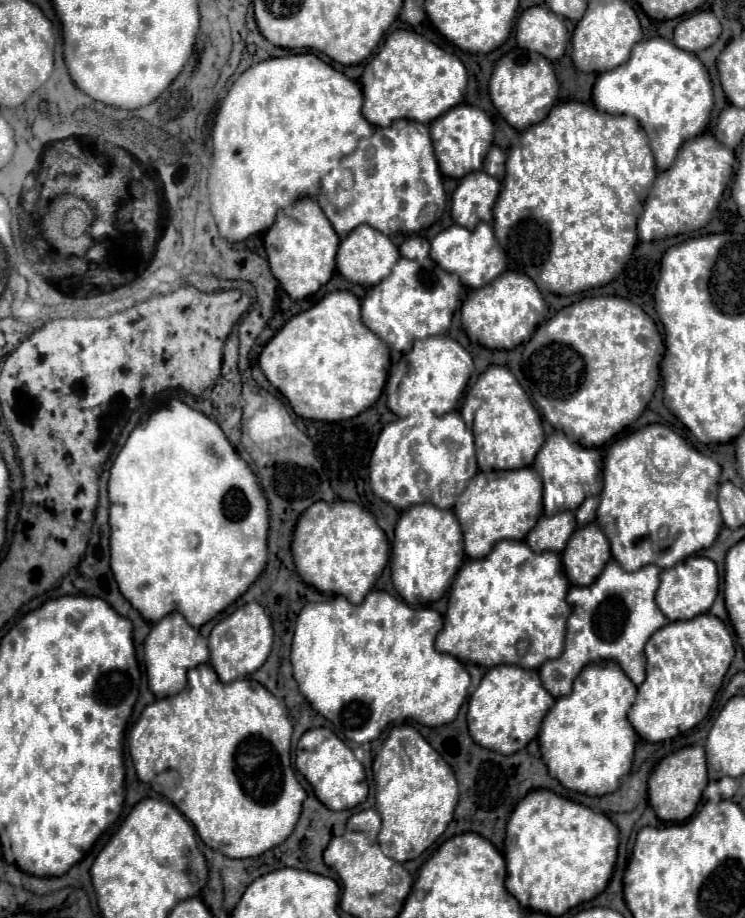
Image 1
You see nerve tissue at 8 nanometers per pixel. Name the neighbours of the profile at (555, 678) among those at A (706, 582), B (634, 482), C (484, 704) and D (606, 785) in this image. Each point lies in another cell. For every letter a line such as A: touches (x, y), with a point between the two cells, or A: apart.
A: touches (655, 598)
B: touches (636, 569)
C: touches (545, 686)
D: touches (598, 663)

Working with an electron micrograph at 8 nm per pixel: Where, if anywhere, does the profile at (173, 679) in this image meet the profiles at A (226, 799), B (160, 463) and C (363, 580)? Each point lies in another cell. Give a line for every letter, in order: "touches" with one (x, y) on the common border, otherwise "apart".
A: touches (185, 682)
B: touches (181, 615)
C: apart

